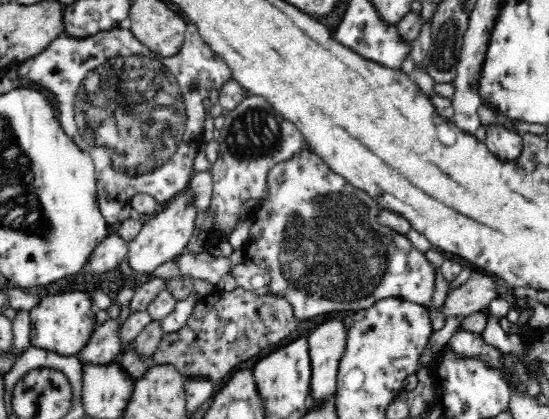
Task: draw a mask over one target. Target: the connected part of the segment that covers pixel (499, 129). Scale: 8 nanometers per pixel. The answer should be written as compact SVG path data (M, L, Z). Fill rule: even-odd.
M496 124L486 125L485 129L484 143L501 161L515 163L521 157L523 140L520 133Z

